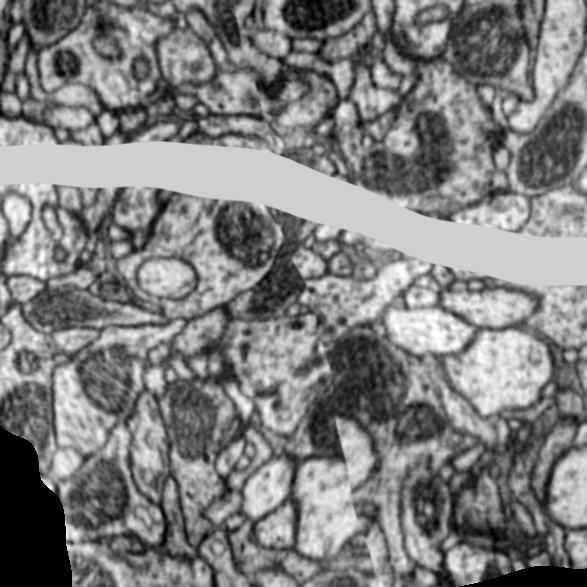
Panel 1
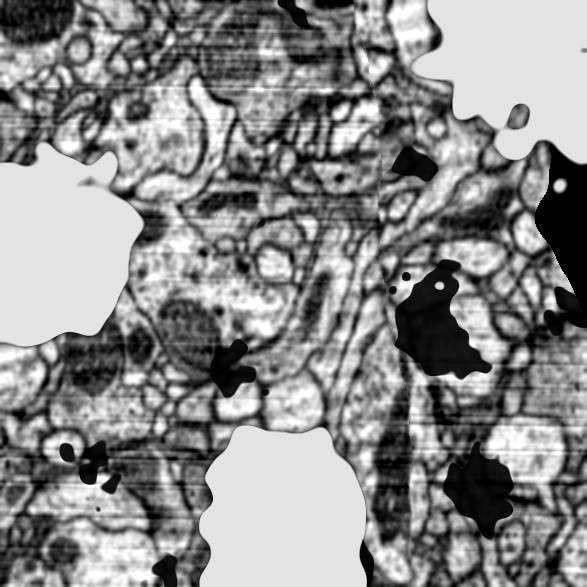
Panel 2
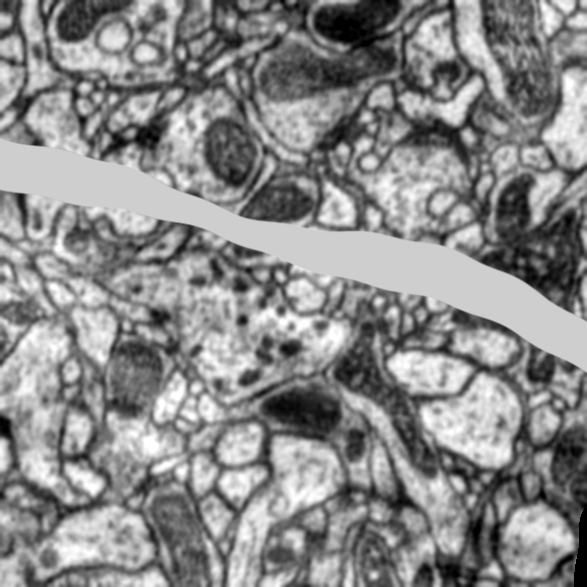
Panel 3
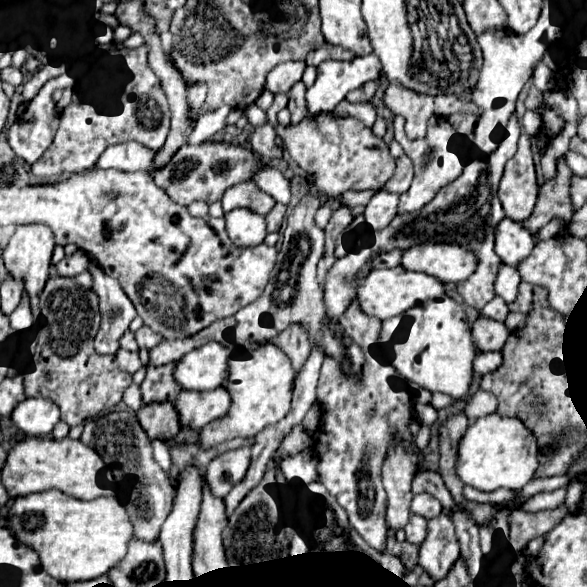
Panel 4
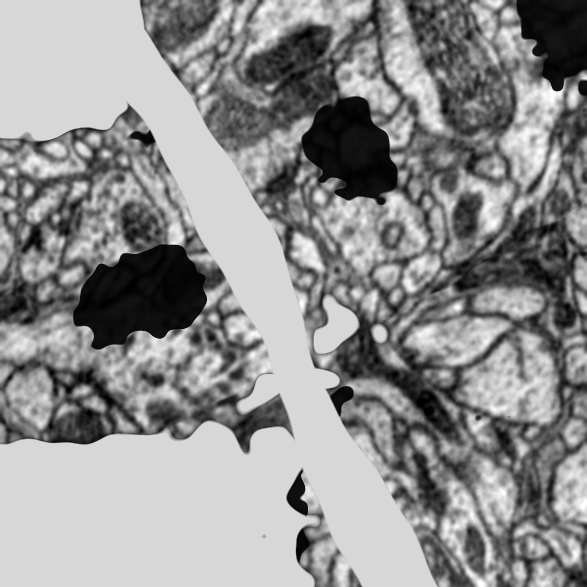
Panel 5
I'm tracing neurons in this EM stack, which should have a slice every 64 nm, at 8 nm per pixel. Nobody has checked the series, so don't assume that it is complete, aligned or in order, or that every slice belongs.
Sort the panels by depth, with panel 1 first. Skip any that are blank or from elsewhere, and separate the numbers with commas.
1, 3, 5, 4, 2

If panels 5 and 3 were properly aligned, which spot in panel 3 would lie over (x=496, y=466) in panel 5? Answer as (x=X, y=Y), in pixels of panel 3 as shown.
(x=456, y=501)

